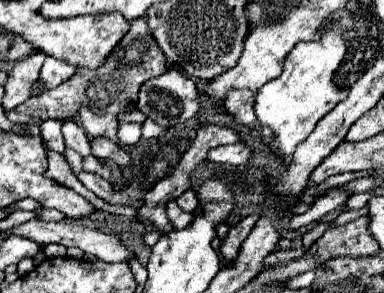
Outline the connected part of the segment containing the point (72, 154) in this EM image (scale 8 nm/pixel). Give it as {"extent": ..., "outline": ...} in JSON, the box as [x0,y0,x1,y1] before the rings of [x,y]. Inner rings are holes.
{"extent":[64,148,83,175],"outline":[[[66,148],[64,157],[75,175],[78,175],[80,172],[83,171],[82,168],[83,157],[79,155],[77,152],[70,148]]]}

